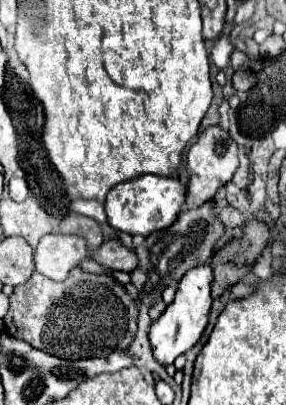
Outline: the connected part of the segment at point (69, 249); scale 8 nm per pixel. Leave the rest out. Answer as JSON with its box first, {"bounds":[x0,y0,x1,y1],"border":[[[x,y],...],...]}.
{"bounds":[35,232,85,280],"border":[[[51,232],[43,236],[35,248],[35,270],[51,280],[65,280],[69,270],[83,262],[85,238],[77,234]]]}

